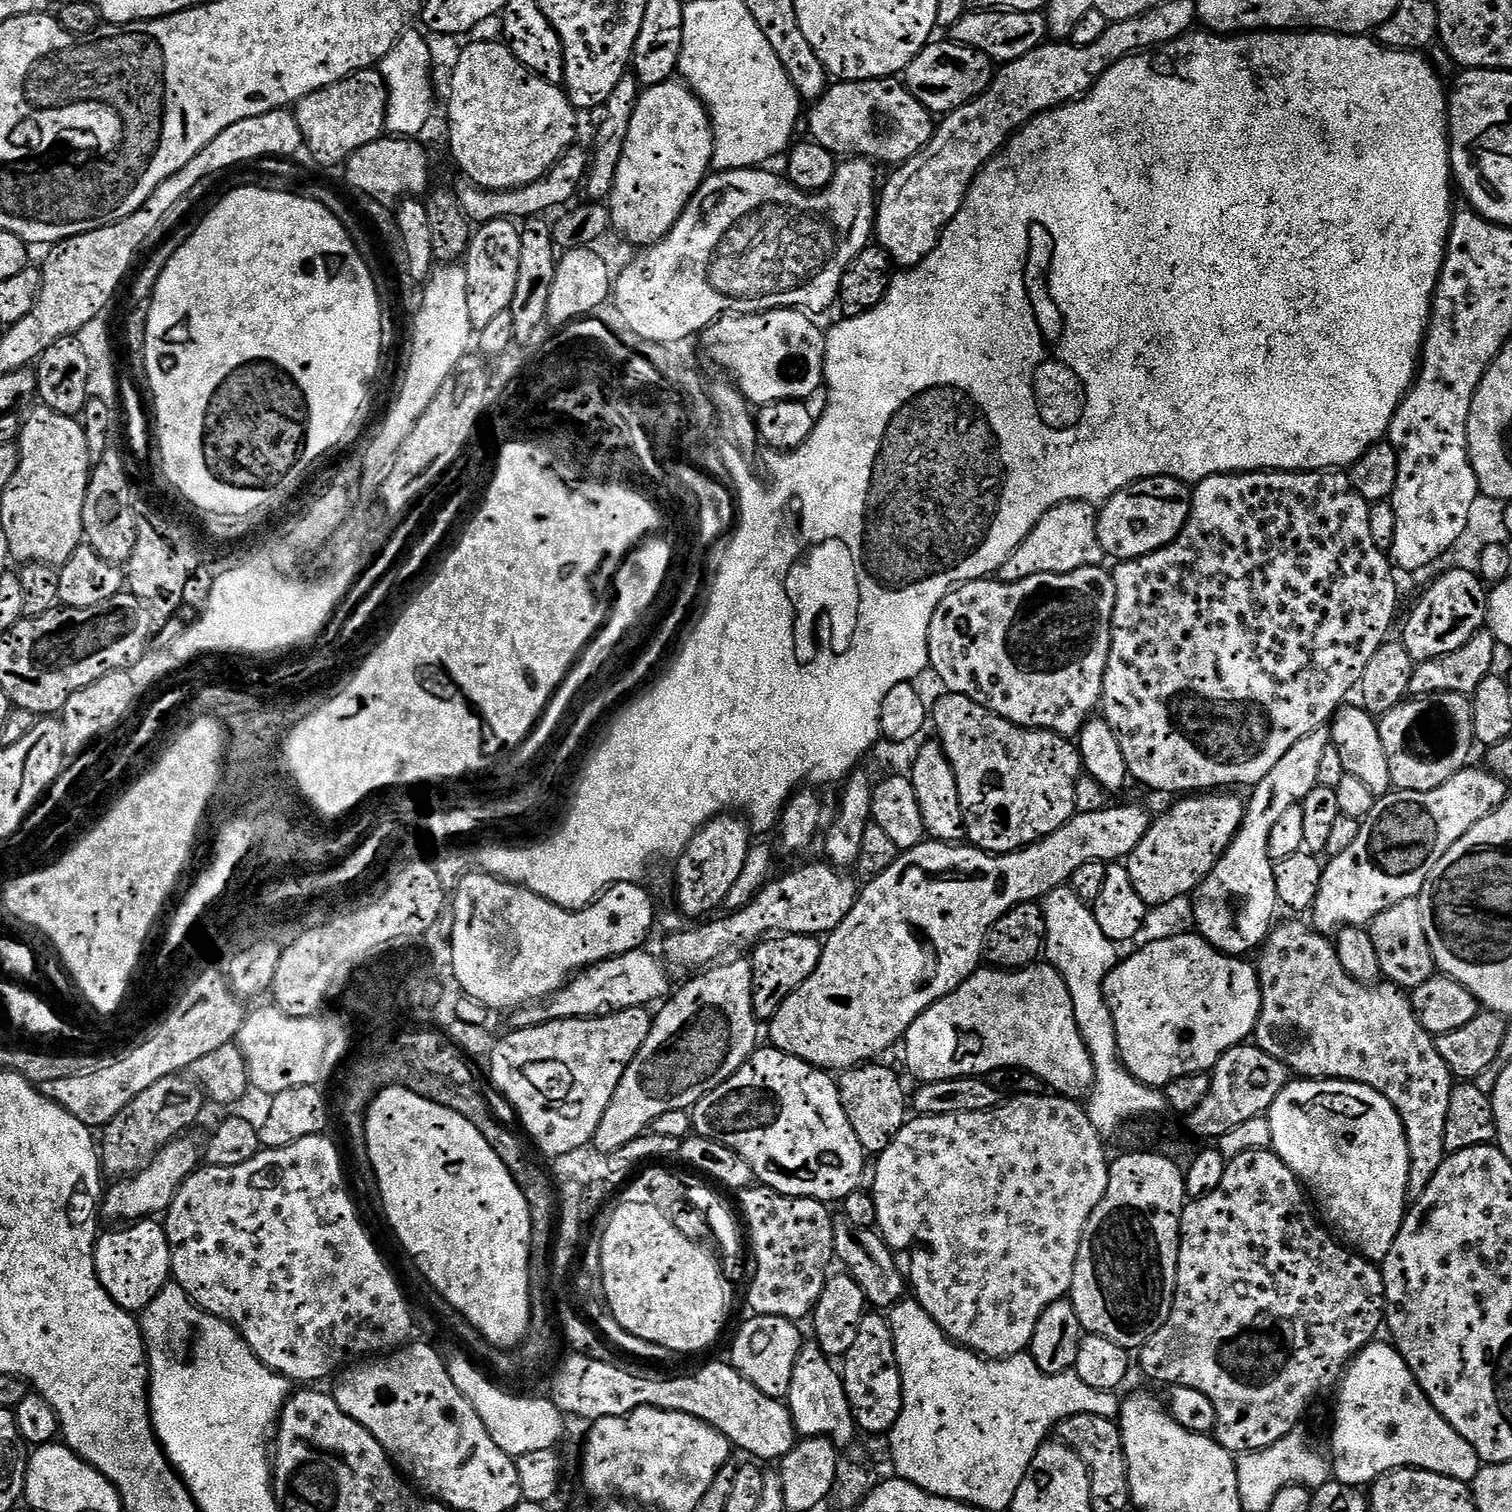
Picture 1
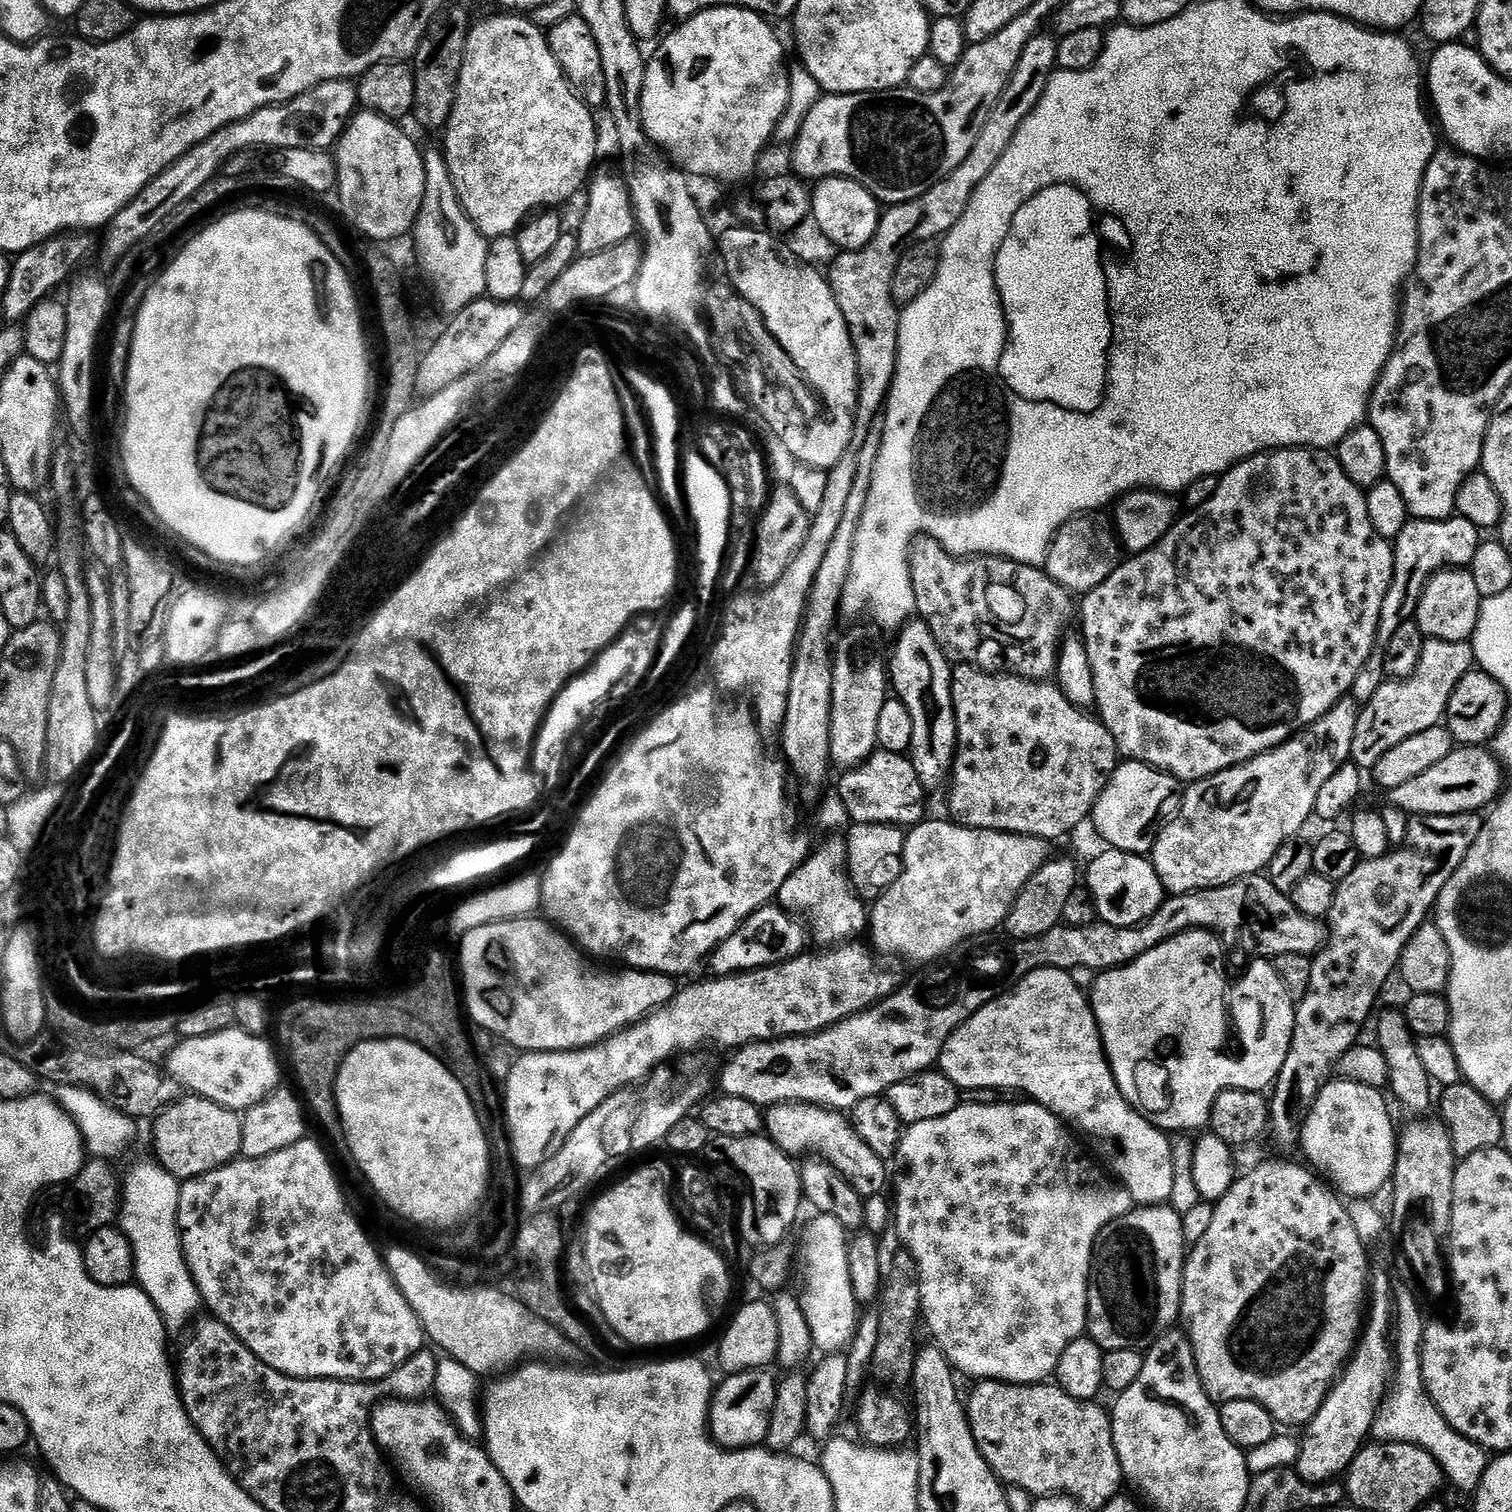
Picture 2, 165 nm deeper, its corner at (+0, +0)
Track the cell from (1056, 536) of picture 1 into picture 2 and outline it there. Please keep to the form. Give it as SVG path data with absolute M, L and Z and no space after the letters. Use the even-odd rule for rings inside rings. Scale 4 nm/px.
M1081 514L1067 520L1048 547L1048 559L1042 565L1051 580L1073 594L1093 592L1122 562L1122 545L1115 531L1109 525L1107 528L1098 517L1096 514Z

